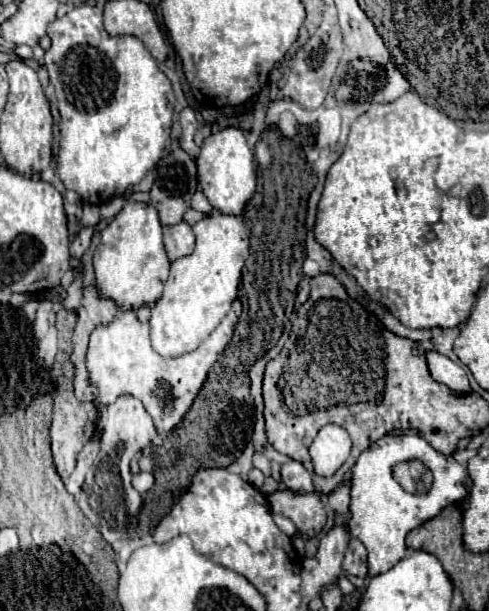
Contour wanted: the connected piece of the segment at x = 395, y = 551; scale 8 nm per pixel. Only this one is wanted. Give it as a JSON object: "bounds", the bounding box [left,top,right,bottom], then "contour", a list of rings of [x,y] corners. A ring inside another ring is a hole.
{"bounds":[349,433,467,576],"contour":[[[418,433],[399,436],[387,434],[373,442],[357,458],[351,470],[351,504],[349,532],[359,538],[369,552],[369,576],[387,572],[405,556],[405,536],[409,530],[435,518],[443,508],[467,498],[467,470],[453,458],[437,452]],[[379,454],[379,458],[377,458]],[[405,460],[421,460],[433,474],[433,484],[427,494],[415,496],[405,492],[393,478],[393,466]]]}

